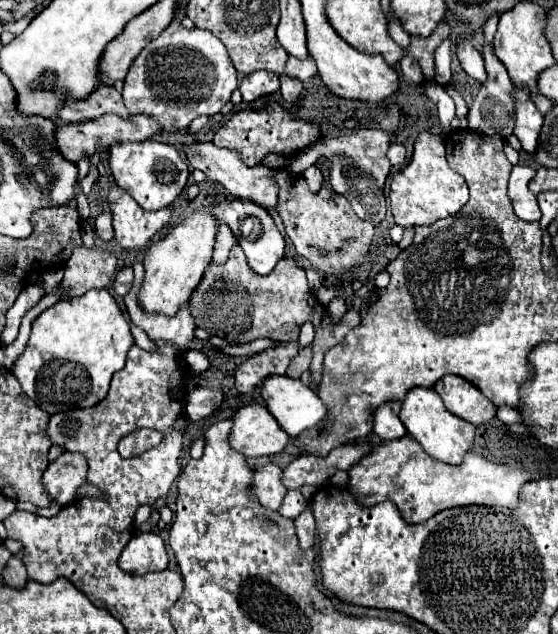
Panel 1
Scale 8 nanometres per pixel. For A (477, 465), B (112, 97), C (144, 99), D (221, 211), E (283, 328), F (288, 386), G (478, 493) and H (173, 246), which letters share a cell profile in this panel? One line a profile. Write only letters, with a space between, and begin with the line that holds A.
A G
B
C
D
E
F
H

